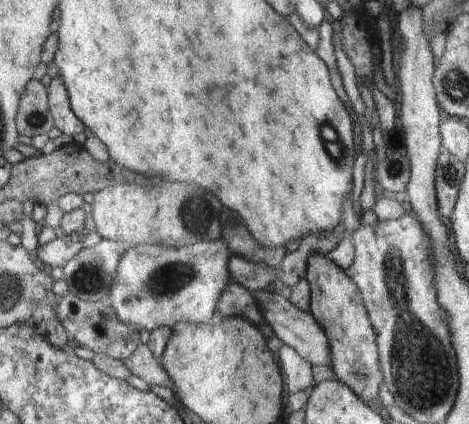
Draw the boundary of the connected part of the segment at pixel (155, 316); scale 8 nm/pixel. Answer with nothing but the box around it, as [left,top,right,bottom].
[107,239,231,332]

